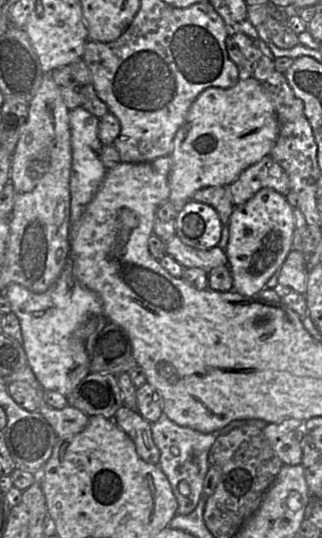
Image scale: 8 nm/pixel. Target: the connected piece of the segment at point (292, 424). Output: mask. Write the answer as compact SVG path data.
M284 419L268 423L263 435L284 465L298 465L302 461L302 439L305 421Z

